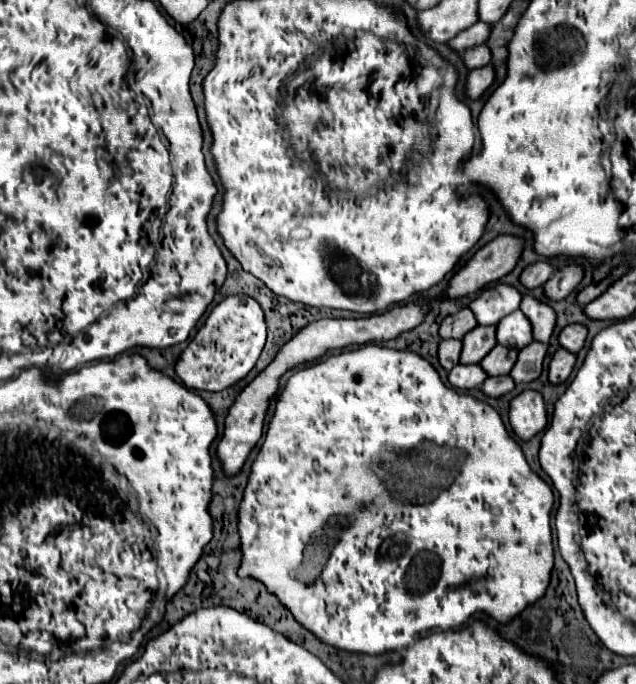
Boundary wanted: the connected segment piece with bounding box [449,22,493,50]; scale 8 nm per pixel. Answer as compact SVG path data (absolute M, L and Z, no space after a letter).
M477 22L477 24L473 24L471 28L467 28L467 30L463 30L461 34L457 34L457 38L453 38L453 40L449 42L449 46L455 48L455 50L467 50L467 48L485 44L485 40L489 38L489 28L493 28L493 26Z

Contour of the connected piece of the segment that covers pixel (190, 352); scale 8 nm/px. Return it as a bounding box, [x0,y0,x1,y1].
[175,296,265,392]

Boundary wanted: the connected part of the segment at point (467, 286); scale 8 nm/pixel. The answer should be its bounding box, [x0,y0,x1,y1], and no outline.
[445,234,525,298]

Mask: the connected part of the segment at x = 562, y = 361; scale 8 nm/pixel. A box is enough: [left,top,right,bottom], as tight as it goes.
[549,348,577,384]

